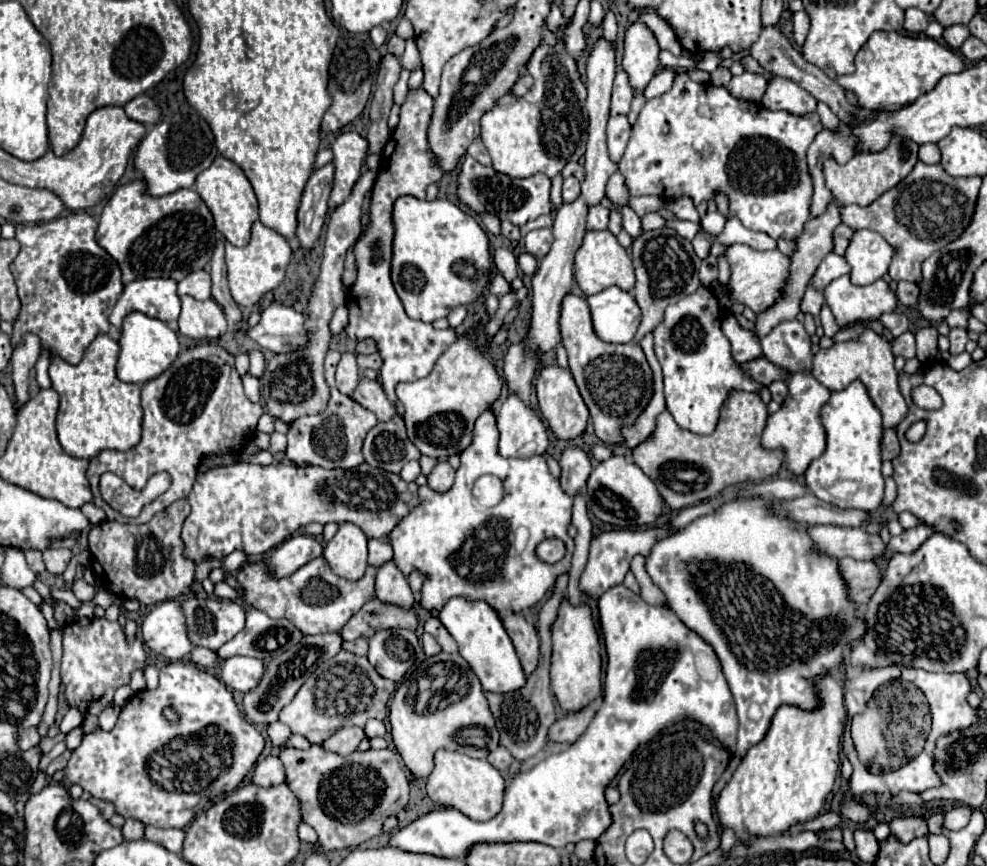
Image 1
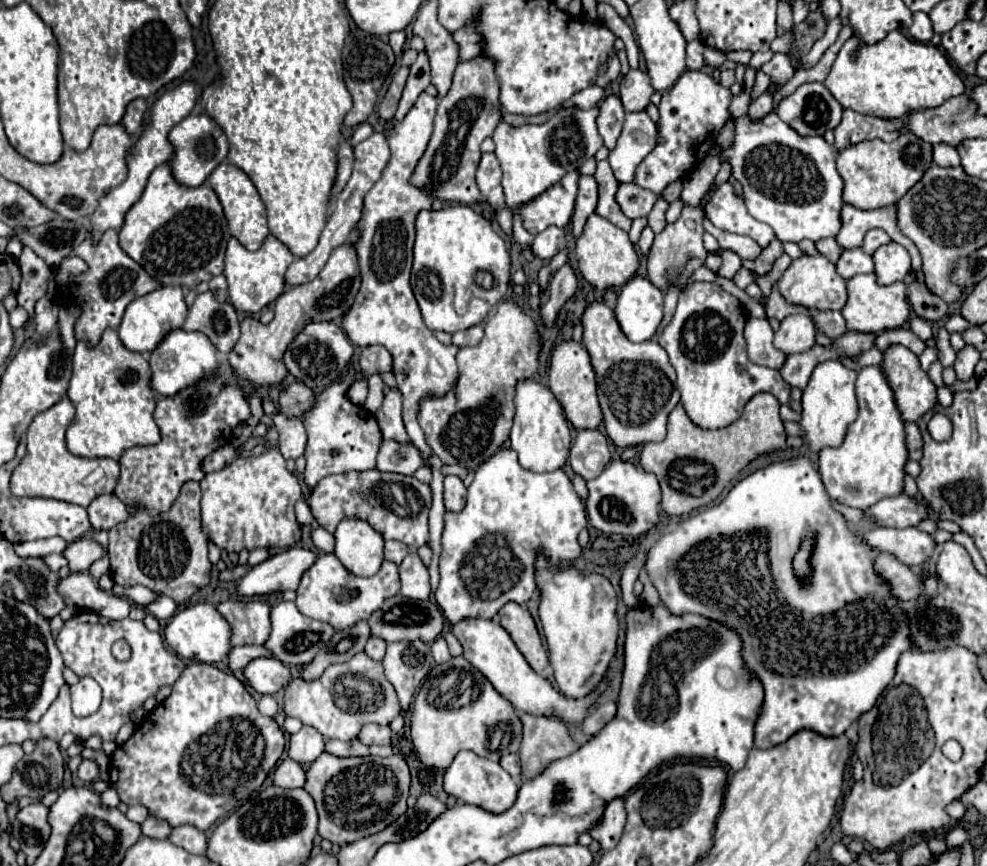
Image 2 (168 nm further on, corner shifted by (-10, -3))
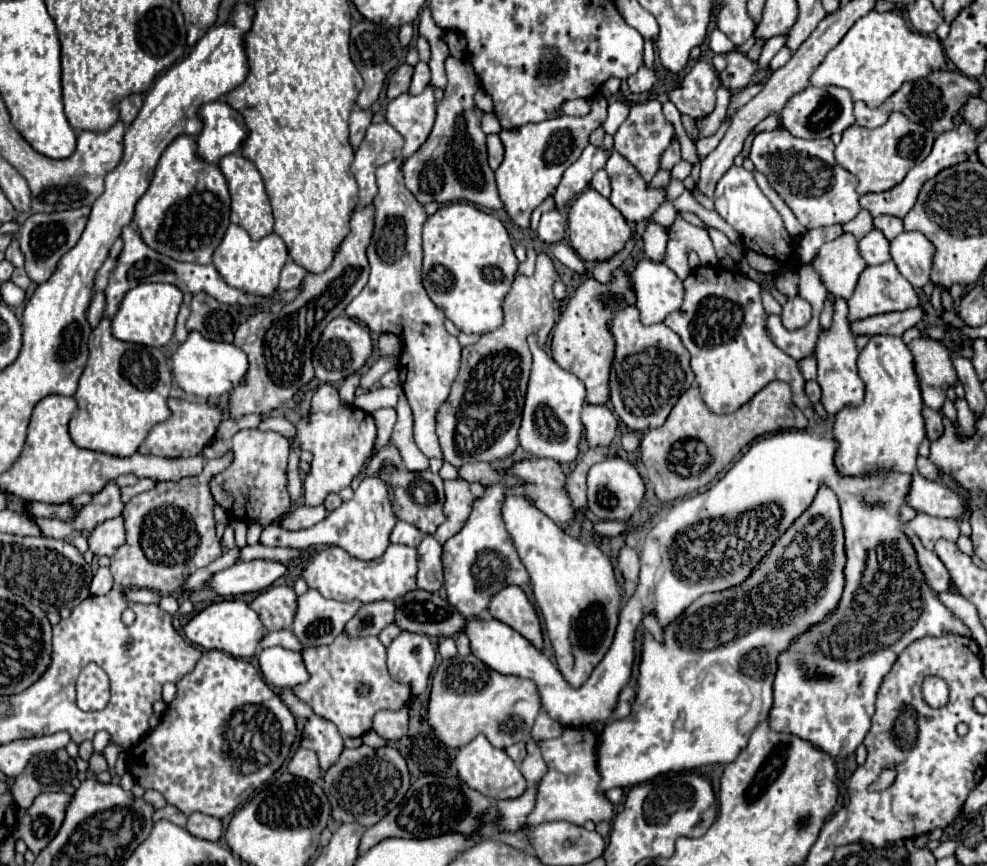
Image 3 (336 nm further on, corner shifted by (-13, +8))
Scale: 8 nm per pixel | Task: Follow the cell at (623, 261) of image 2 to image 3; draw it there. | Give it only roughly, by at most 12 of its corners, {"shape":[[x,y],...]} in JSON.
{"shape":[[596,191],[568,209],[568,239],[582,261],[604,263],[632,237]]}

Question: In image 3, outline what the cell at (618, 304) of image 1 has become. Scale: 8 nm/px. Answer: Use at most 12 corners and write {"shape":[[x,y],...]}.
{"shape":[[638,261],[628,275],[642,325],[682,305],[682,281],[662,263]]}

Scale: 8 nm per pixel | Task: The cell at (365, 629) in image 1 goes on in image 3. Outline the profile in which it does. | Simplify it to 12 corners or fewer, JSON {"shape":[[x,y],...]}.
{"shape":[[422,589],[394,605],[402,631],[454,637],[466,623],[446,599]]}

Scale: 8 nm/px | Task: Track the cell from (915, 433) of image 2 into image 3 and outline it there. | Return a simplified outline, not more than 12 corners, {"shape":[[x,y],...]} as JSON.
{"shape":[[924,407],[926,437],[936,441],[942,433],[942,415]]}

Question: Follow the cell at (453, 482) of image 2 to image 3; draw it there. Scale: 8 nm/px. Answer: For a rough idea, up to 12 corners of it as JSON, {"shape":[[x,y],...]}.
{"shape":[[462,477],[444,481],[446,521],[434,533],[444,545],[460,531],[474,501]]}

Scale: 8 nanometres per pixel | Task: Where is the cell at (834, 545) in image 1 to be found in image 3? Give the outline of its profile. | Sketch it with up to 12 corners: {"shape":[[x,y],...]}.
{"shape":[[924,513],[906,527],[920,537],[926,549],[938,539],[956,541],[956,519],[938,519]]}

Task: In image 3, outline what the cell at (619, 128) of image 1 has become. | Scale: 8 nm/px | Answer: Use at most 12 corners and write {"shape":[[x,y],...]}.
{"shape":[[658,101],[632,103],[614,149],[650,181],[674,127]]}

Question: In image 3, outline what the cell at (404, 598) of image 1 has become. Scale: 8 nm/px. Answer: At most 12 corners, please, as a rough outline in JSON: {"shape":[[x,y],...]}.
{"shape":[[426,535],[418,545],[416,585],[442,587],[442,545]]}

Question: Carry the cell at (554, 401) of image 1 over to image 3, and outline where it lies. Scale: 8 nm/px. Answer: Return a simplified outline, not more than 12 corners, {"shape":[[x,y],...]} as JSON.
{"shape":[[628,275],[584,281],[552,329],[552,359],[608,401],[608,321],[634,305]]}

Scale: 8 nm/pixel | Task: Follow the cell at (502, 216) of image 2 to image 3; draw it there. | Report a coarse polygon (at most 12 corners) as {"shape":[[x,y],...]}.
{"shape":[[446,59],[434,129],[402,171],[422,205],[502,209],[486,161],[482,87]]}

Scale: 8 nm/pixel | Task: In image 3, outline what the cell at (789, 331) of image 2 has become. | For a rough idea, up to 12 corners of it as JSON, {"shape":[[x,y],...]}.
{"shape":[[802,297],[782,307],[782,325],[802,329],[812,319],[812,307]]}

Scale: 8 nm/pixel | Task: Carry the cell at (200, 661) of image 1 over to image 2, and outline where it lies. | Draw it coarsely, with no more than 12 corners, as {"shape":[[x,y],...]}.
{"shape":[[235,646],[225,668],[241,670],[251,660],[273,656],[265,646]]}

